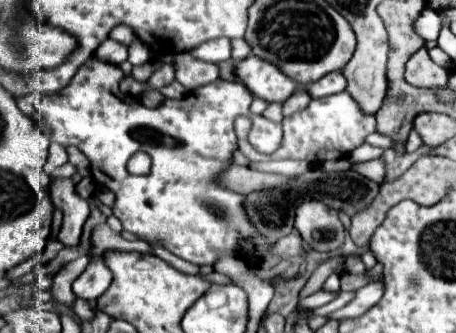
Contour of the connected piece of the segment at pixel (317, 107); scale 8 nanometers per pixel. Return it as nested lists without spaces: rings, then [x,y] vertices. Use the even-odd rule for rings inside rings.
[[[346,93],[328,95],[322,99],[312,99],[310,105],[290,117],[282,119],[284,127],[284,139],[282,145],[270,153],[258,153],[244,137],[238,141],[238,149],[250,159],[250,161],[270,161],[270,159],[306,159],[310,163],[324,163],[328,159],[340,159],[350,155],[356,147],[360,147],[366,139],[366,135],[376,131],[376,119],[374,115],[364,115],[356,101]]]

